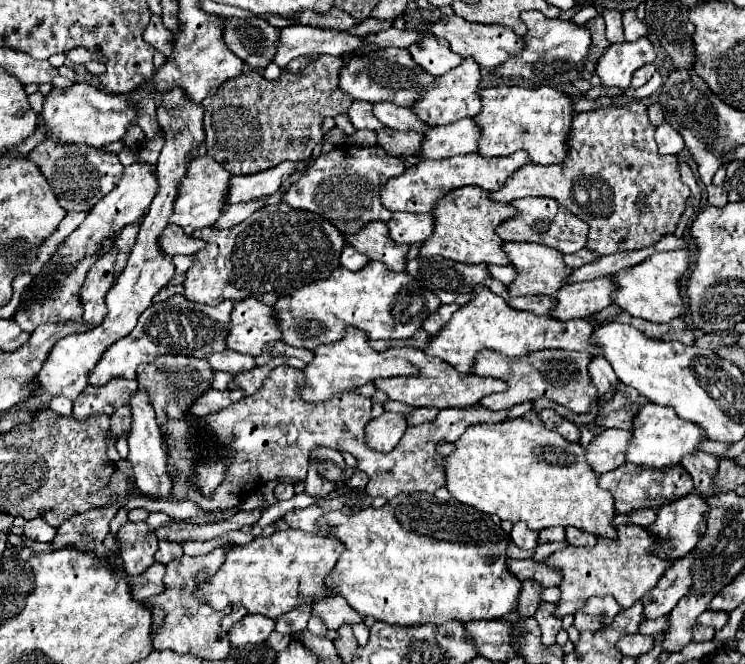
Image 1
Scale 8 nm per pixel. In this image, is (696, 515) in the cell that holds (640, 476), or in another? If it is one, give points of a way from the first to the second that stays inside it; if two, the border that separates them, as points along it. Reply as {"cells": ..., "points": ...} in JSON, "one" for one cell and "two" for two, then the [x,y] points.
{"cells":"two","points":[[656,510],[662,505],[670,504],[672,501],[679,500],[680,497],[685,497],[688,493],[695,492]]}

